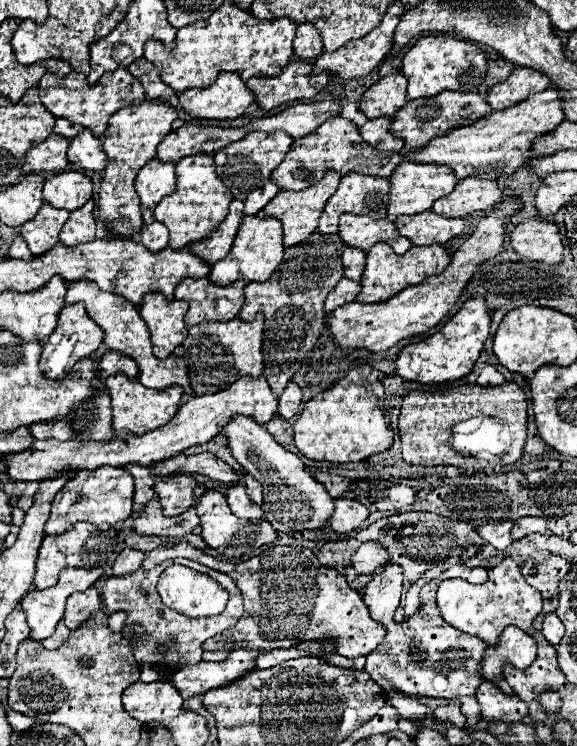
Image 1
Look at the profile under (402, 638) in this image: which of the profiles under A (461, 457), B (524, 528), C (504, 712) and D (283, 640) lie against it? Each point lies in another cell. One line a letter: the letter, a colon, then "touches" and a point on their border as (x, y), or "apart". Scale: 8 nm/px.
A: apart
B: apart
C: touches (477, 701)
D: touches (382, 642)

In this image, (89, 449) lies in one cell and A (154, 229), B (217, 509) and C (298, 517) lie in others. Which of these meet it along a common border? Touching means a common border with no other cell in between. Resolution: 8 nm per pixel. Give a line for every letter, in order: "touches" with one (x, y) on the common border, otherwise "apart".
A: apart
B: apart
C: touches (244, 415)

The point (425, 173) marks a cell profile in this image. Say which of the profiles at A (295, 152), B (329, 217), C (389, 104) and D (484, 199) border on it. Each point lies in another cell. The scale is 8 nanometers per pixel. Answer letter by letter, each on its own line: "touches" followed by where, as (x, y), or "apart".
A: touches (394, 168)
B: touches (388, 196)
C: apart
D: touches (443, 196)

